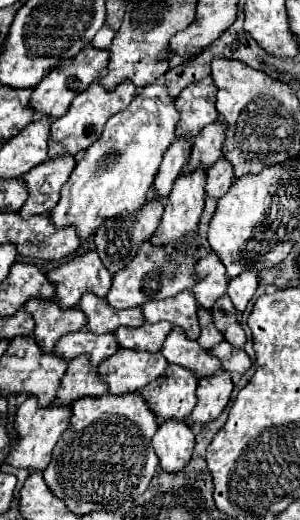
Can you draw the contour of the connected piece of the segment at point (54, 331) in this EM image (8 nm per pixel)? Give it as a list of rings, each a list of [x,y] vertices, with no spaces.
[[[33,298],[23,308],[33,314],[35,340],[45,352],[51,352],[63,334],[85,328],[85,314],[81,314],[77,308],[61,310],[55,300],[41,302],[39,298]]]

